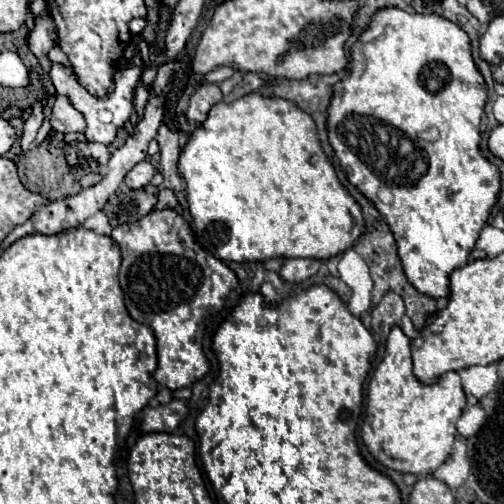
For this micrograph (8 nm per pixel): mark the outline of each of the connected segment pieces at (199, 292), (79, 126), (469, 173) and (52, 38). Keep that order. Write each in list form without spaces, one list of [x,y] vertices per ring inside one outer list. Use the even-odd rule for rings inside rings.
[[[152,210],[148,216],[140,218],[132,224],[120,224],[112,230],[112,238],[118,242],[122,250],[122,266],[120,266],[120,286],[124,290],[124,300],[130,316],[152,328],[156,336],[156,352],[158,366],[154,370],[154,380],[160,386],[170,390],[186,388],[194,380],[202,378],[208,372],[208,360],[202,350],[204,336],[208,334],[208,326],[224,308],[228,292],[238,284],[236,274],[218,258],[210,258],[192,238],[190,226],[178,216],[174,210]]]
[[[56,96],[56,102],[52,106],[52,116],[50,116],[50,124],[54,132],[82,132],[86,122],[82,118],[82,114],[78,110],[72,108],[72,104],[68,102],[68,98],[64,96]]]
[[[380,8],[368,28],[360,34],[358,42],[350,48],[350,74],[334,84],[334,96],[330,100],[328,112],[326,112],[326,132],[328,132],[328,140],[338,156],[338,162],[348,178],[350,184],[354,184],[380,212],[380,216],[384,216],[386,224],[392,228],[392,234],[396,238],[396,250],[404,268],[404,274],[408,276],[410,284],[416,286],[418,292],[430,296],[430,298],[444,298],[448,296],[448,276],[452,270],[460,268],[466,264],[468,254],[472,252],[480,228],[486,224],[490,208],[496,204],[496,196],[500,192],[500,172],[494,164],[490,164],[486,158],[480,156],[478,152],[478,144],[480,144],[480,120],[482,120],[482,112],[484,112],[484,104],[486,104],[486,84],[482,74],[478,72],[474,60],[472,60],[472,52],[470,52],[470,40],[468,34],[456,26],[454,22],[444,20],[442,16],[436,14],[408,14],[400,8]],[[424,82],[438,82],[436,90],[430,88],[430,84]],[[430,126],[436,126],[440,136],[434,142],[426,142],[426,140],[416,140],[416,134],[420,130],[426,130]]]
[[[48,14],[38,16],[36,22],[34,22],[34,28],[28,36],[28,46],[30,46],[32,54],[38,58],[46,76],[48,76],[48,68],[52,66],[50,58],[48,58],[48,50],[54,44],[56,44],[56,24],[54,24],[54,20]]]

